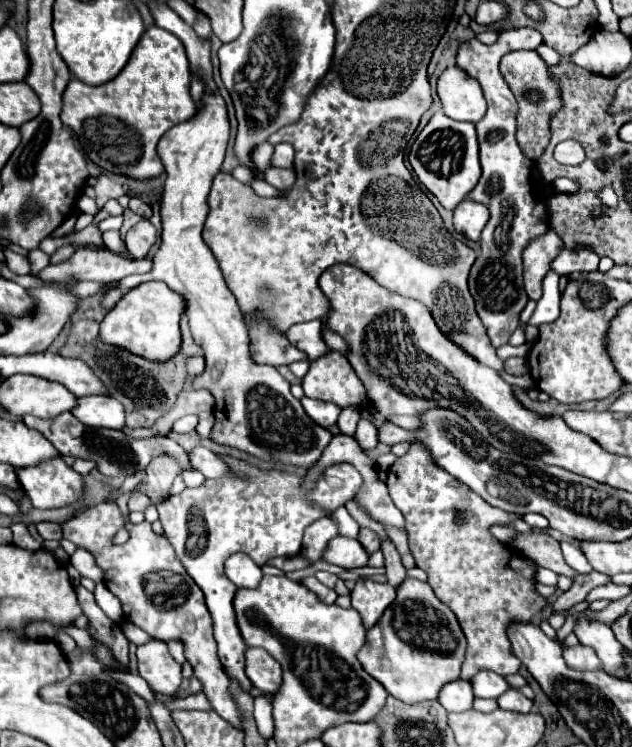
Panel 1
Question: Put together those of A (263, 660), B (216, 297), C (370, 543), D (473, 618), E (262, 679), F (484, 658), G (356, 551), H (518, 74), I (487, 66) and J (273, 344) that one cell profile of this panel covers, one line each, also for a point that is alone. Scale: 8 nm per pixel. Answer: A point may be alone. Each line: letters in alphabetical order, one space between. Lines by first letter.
A E
B
C
D F
G
H
I
J

